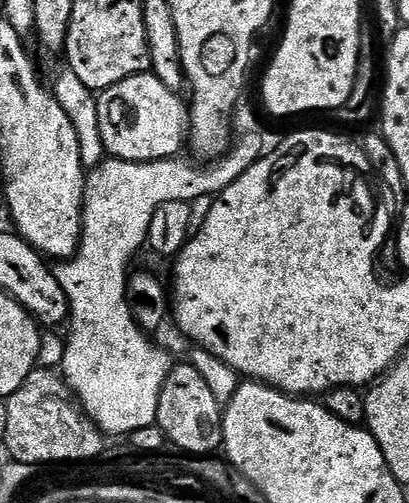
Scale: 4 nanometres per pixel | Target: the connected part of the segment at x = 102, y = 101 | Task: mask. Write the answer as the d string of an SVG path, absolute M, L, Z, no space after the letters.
M151 74L131 76L99 93L96 101L98 130L102 134L105 153L117 160L138 162L179 157L190 127L189 109L180 99Z

